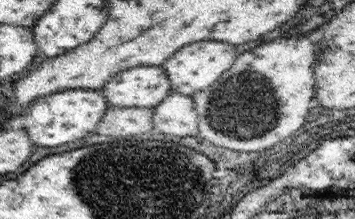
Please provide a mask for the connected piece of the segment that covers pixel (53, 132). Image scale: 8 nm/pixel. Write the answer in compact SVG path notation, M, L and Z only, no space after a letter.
M69 89L57 92L53 96L45 96L39 104L29 104L27 112L23 112L23 128L29 134L29 140L37 146L61 146L71 140L83 138L87 132L93 132L105 114L107 102L101 94L91 89Z

